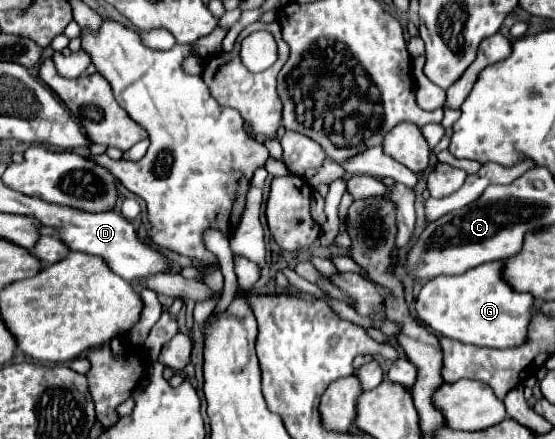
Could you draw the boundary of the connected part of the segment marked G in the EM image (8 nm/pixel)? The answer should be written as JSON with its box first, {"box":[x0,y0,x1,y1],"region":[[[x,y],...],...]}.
{"box":[415,261,533,349],"region":[[[503,261],[477,265],[463,275],[427,281],[415,299],[417,317],[435,333],[465,345],[507,349],[525,343],[533,295],[517,293],[501,277]]]}

